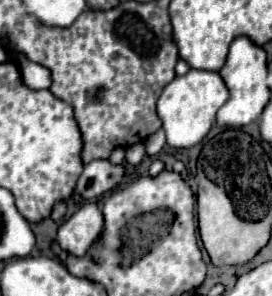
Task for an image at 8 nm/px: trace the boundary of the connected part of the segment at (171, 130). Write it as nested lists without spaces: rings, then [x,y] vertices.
[[[190,69],[186,75],[174,77],[158,99],[158,117],[162,119],[162,129],[166,131],[166,143],[174,149],[190,149],[198,145],[210,131],[216,111],[226,103],[226,99],[228,89],[216,71]]]

